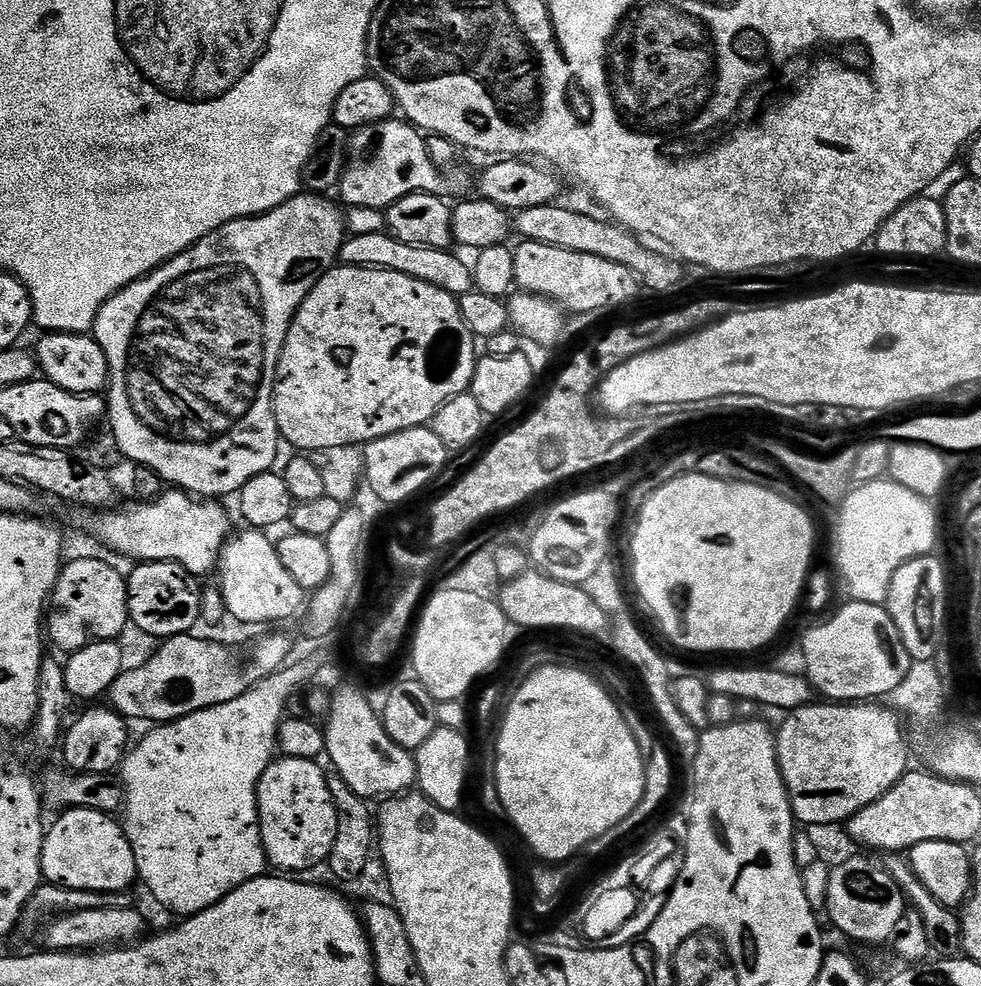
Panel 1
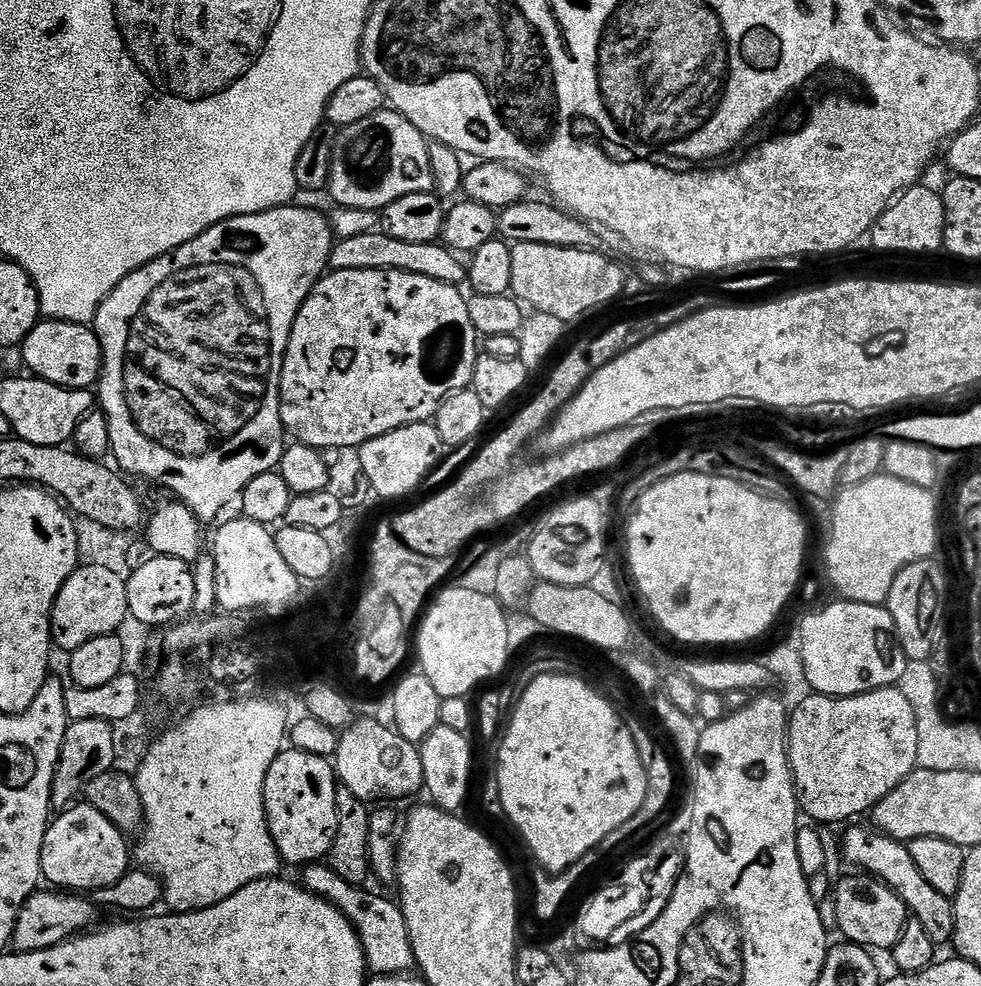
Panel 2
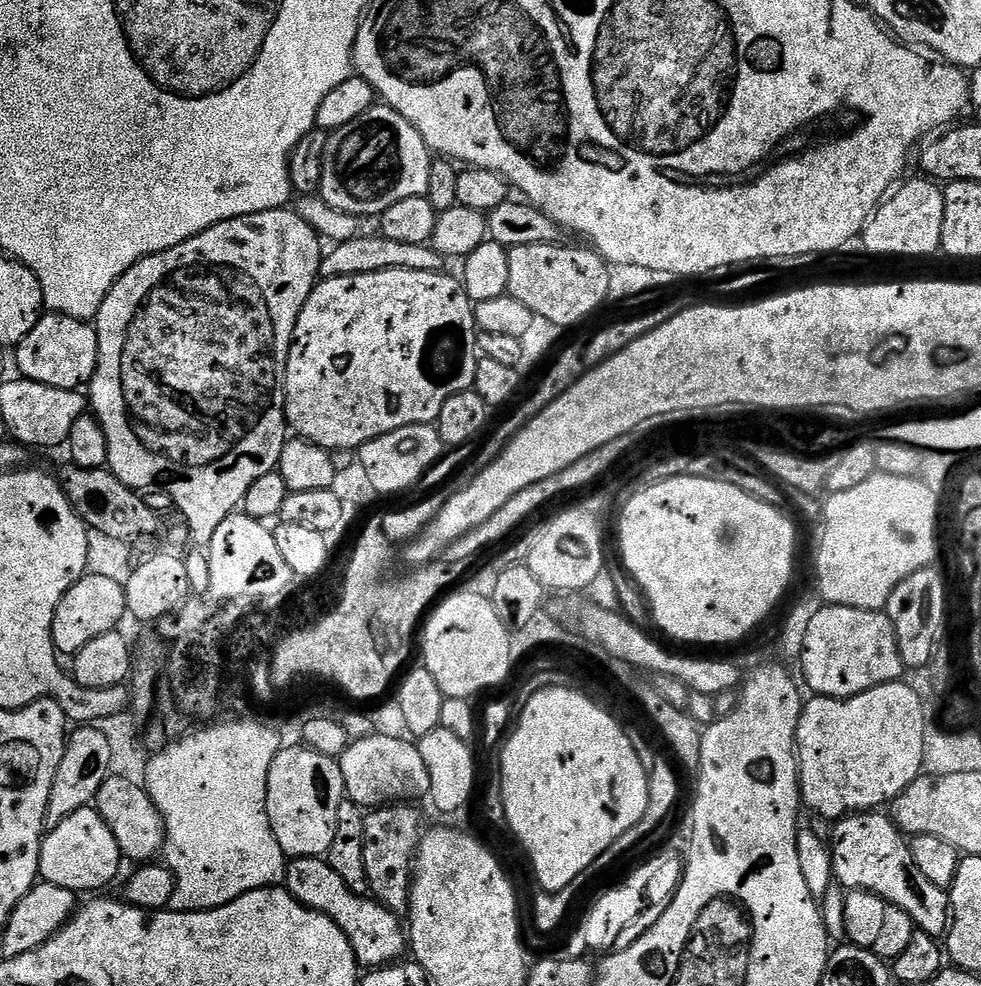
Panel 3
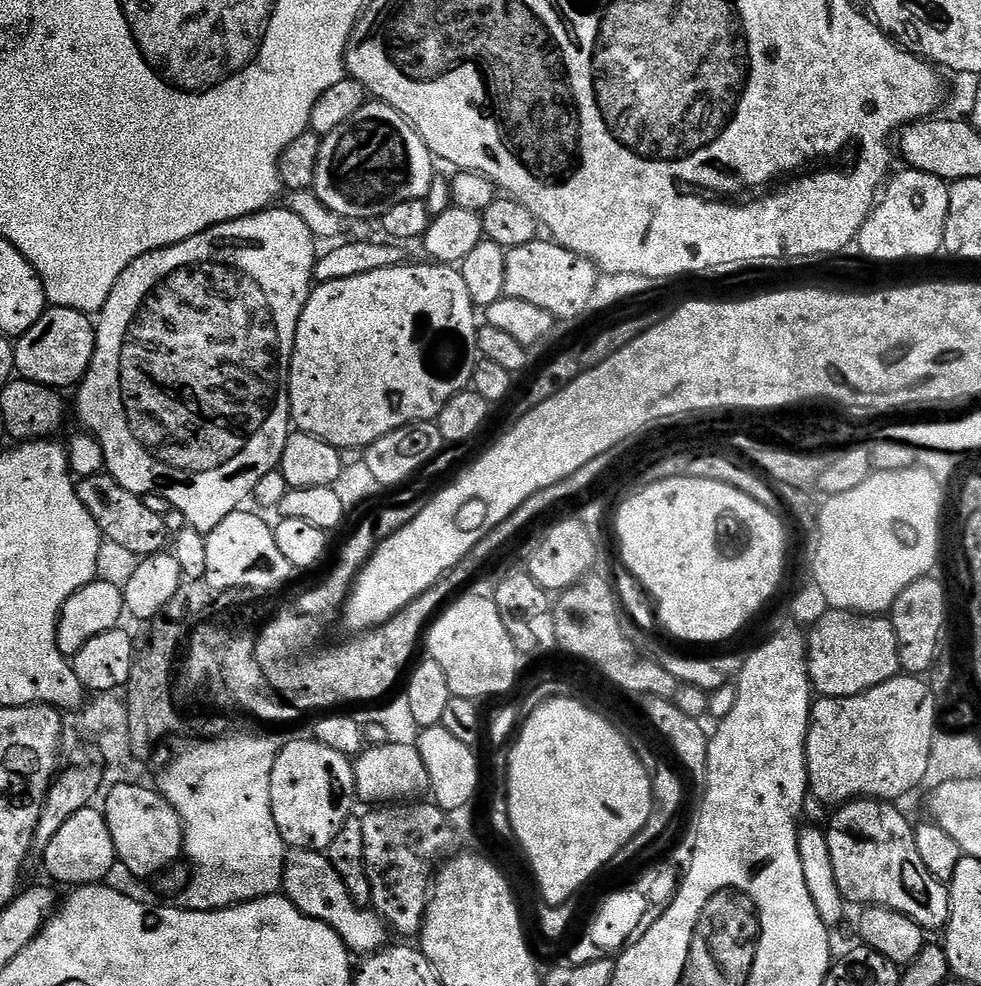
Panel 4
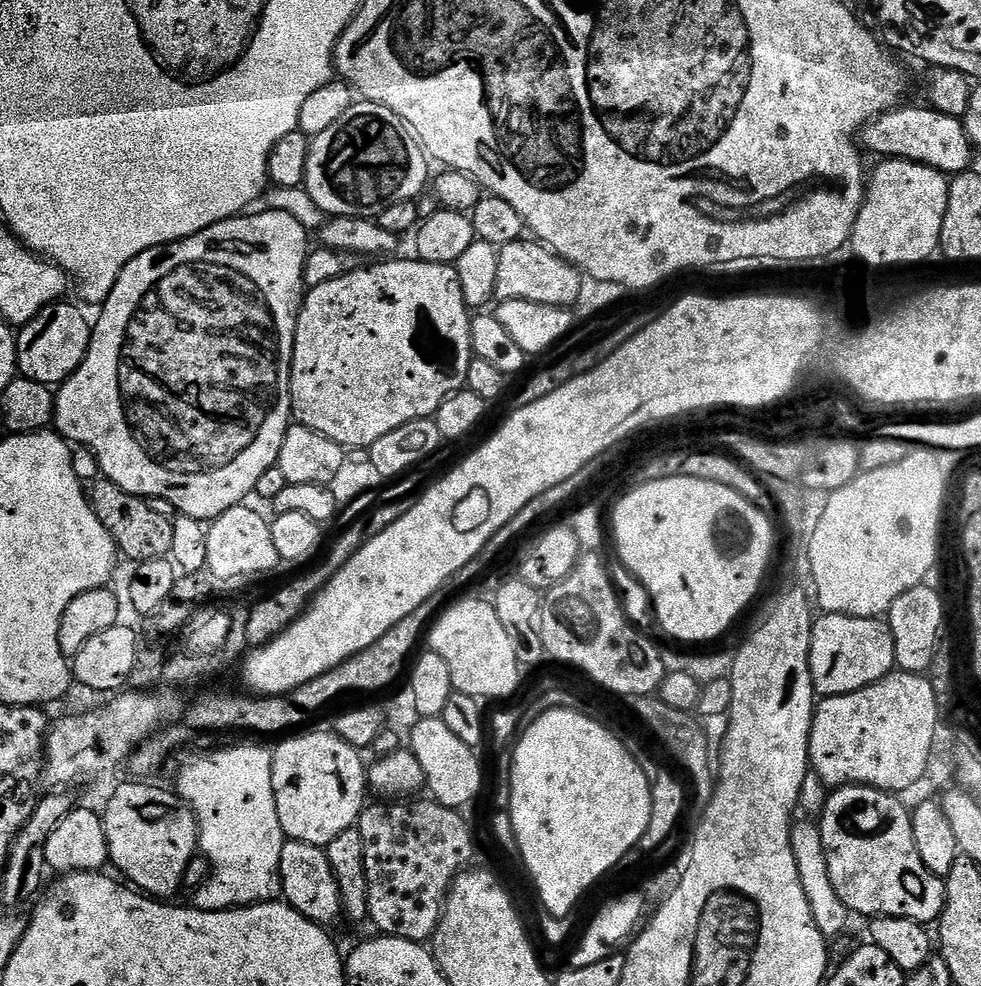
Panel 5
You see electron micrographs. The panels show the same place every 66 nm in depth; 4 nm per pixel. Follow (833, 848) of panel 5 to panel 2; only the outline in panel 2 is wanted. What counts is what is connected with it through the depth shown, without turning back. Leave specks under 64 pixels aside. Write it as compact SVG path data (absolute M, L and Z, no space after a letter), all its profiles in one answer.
M852 828L844 836L844 856L850 863L860 867L857 869L863 870L869 876L875 876L881 884L898 894L898 898L902 898L909 913L921 924L936 946L944 943L947 945L951 941L954 930L953 901L938 894L938 890L934 890L934 886L930 886L930 882L922 878L922 870L918 870L907 843L891 840L889 836L875 830L867 832L864 828Z

